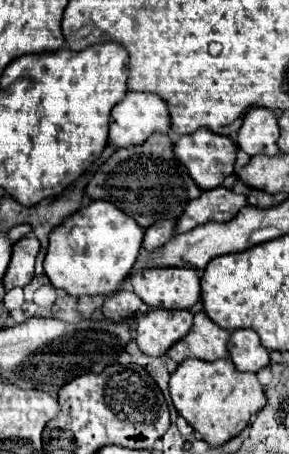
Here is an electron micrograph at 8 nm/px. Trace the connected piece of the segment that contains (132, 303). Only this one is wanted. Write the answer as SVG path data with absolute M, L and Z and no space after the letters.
M117 291L103 303L103 315L111 321L123 321L137 313L147 313L149 307L133 291Z

